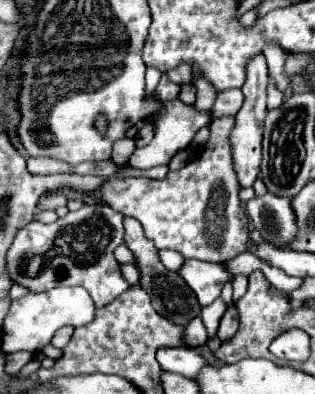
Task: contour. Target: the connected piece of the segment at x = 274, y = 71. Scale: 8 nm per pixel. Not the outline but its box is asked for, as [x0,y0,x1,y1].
[263,42,289,90]

